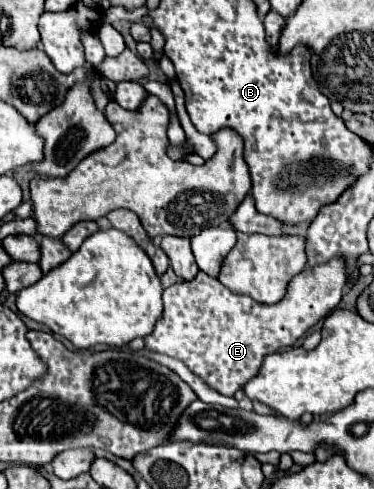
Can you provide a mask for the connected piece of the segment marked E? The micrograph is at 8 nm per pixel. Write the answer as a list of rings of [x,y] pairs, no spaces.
[[[329,261],[327,265],[319,265],[315,273],[301,271],[289,281],[285,297],[281,301],[273,305],[263,305],[251,301],[251,297],[239,297],[231,293],[215,277],[207,275],[205,271],[199,271],[195,279],[173,283],[163,291],[165,309],[153,333],[145,337],[145,349],[183,361],[189,367],[189,371],[203,379],[211,389],[215,389],[221,395],[233,397],[235,391],[243,385],[243,381],[249,381],[259,371],[259,365],[267,353],[275,353],[279,349],[295,345],[297,339],[305,337],[327,313],[331,313],[343,297],[343,287],[343,265],[339,265],[339,261]]]

